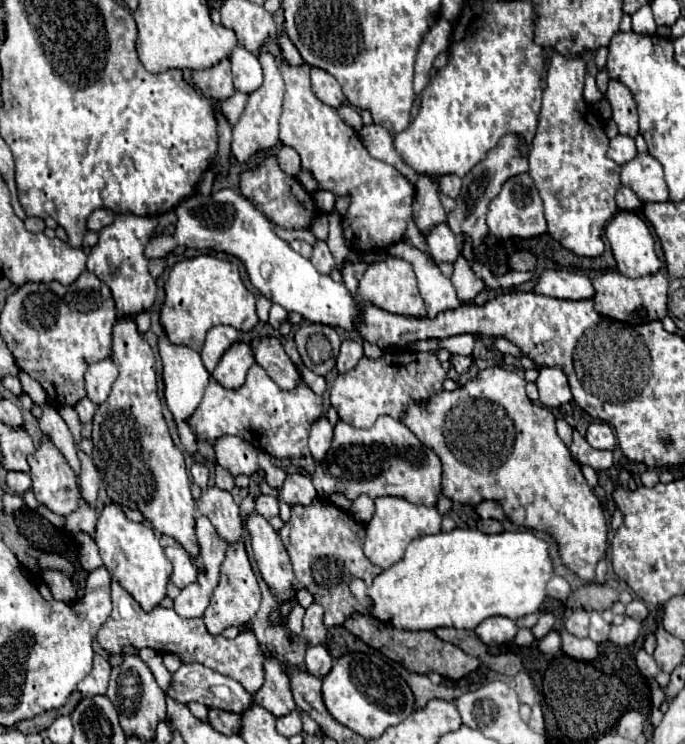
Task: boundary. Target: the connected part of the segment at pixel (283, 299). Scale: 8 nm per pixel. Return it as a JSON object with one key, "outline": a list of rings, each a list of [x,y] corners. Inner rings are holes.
{"outline":[[[219,189],[211,195],[201,195],[195,193],[187,199],[183,199],[177,207],[175,207],[175,215],[177,215],[177,231],[175,231],[175,239],[185,245],[185,247],[195,247],[195,249],[203,249],[199,247],[199,239],[207,239],[209,247],[213,251],[225,251],[235,255],[237,259],[241,259],[241,263],[247,269],[249,281],[251,285],[265,295],[271,303],[279,303],[283,309],[287,309],[289,313],[301,313],[307,321],[313,323],[323,323],[323,325],[331,325],[331,327],[343,327],[343,329],[355,329],[357,327],[357,319],[361,319],[361,307],[355,301],[355,297],[349,295],[349,291],[345,289],[343,283],[335,283],[329,275],[321,275],[309,259],[301,257],[299,253],[295,253],[287,241],[283,241],[275,231],[273,231],[273,221],[251,201],[247,199],[243,193],[235,191],[235,189]]]}

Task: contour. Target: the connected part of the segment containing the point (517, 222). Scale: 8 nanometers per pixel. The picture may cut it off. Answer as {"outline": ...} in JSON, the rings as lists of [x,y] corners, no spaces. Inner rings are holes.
{"outline":[[[521,173],[505,181],[501,193],[489,203],[489,213],[487,213],[487,225],[489,231],[497,239],[509,239],[509,237],[537,237],[547,231],[547,223],[543,217],[543,201],[529,177],[529,173]]]}

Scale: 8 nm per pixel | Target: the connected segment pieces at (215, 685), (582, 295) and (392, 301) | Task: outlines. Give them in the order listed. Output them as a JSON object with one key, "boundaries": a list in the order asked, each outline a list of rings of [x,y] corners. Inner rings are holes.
{"boundaries":[[[[183,663],[175,673],[173,673],[173,683],[169,687],[169,697],[173,697],[179,703],[189,703],[189,701],[199,701],[207,707],[231,711],[231,713],[243,713],[251,707],[253,695],[249,695],[243,685],[231,677],[225,677],[213,669],[207,669],[201,663]]],[[[571,269],[543,271],[541,279],[535,285],[535,291],[555,299],[571,299],[571,301],[591,299],[595,295],[591,279],[579,270]]],[[[389,257],[383,263],[375,263],[375,265],[367,267],[363,279],[359,281],[357,299],[361,303],[373,303],[375,307],[379,307],[383,311],[405,315],[405,317],[425,317],[427,315],[425,303],[417,289],[417,279],[411,269],[411,263],[407,263],[403,259],[395,259],[395,257]]]]}

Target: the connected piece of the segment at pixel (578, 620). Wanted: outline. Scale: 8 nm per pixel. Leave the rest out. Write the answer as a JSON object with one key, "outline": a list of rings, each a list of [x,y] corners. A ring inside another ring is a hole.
{"outline":[[[585,609],[573,611],[565,621],[565,629],[575,637],[587,637],[587,627],[589,627],[589,613]]]}

